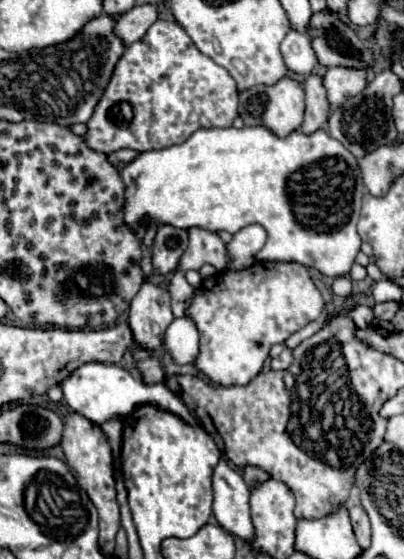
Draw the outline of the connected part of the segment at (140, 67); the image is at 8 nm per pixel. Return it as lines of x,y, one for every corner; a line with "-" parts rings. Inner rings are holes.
156,20
116,64
84,140
104,154
122,148
162,150
184,142
198,128
232,126
236,108
238,88
228,70
204,56
178,22

